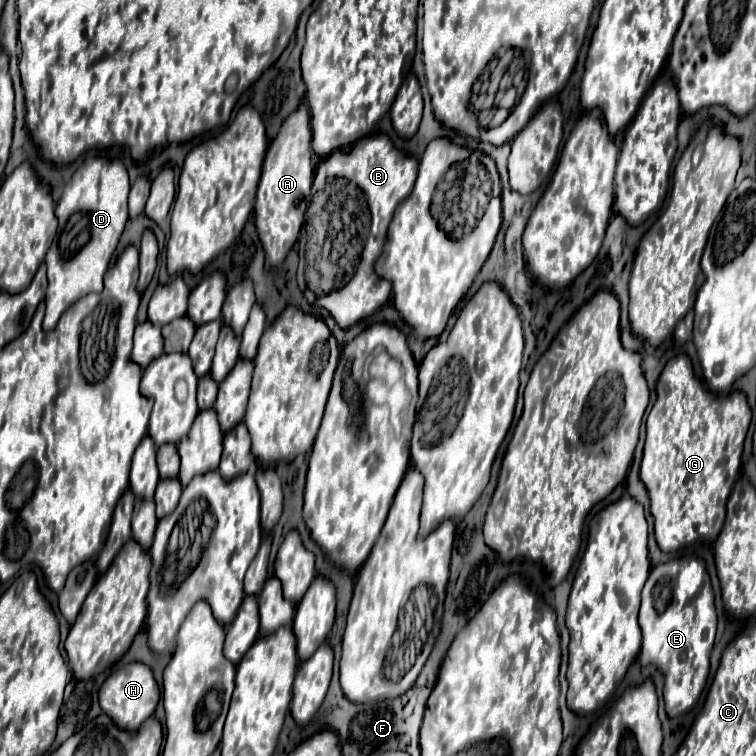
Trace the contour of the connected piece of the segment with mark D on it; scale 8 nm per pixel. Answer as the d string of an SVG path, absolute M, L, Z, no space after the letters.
M85 158L85 162L65 184L63 196L55 208L55 216L59 218L57 238L45 256L49 278L45 296L47 310L43 318L45 332L55 328L63 310L67 310L75 300L83 298L89 292L103 290L103 274L109 268L109 260L129 218L127 194L127 170L121 160L109 158Z

